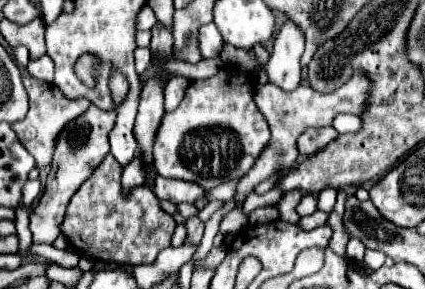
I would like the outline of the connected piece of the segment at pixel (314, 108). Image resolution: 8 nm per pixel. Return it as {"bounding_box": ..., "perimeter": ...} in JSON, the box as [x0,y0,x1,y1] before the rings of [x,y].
{"bounding_box":[236,73,370,201],"perimeter":[[[354,73],[354,77],[342,85],[338,91],[334,93],[316,93],[310,87],[300,85],[294,91],[284,92],[279,87],[266,83],[259,85],[254,93],[254,101],[264,115],[271,131],[270,145],[263,150],[260,157],[256,159],[256,163],[252,165],[252,169],[248,171],[248,175],[244,175],[244,179],[238,185],[238,193],[236,193],[236,201],[244,201],[246,193],[252,191],[252,187],[256,187],[260,181],[264,181],[272,171],[280,171],[280,169],[292,169],[294,161],[298,157],[297,139],[300,133],[306,127],[324,127],[330,125],[332,119],[340,113],[354,113],[360,115],[364,111],[364,103],[368,97],[368,89],[370,83],[364,77],[364,73]]]}

